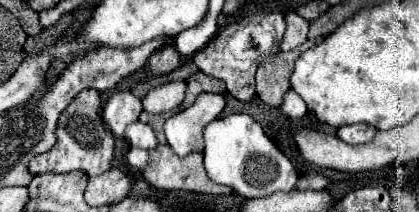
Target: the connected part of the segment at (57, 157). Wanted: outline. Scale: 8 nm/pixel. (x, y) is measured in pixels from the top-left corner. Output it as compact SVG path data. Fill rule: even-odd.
M89 88L79 92L71 104L63 110L59 118L59 128L57 128L57 144L45 152L35 156L29 162L29 172L31 174L43 174L43 172L73 172L81 170L87 176L99 176L101 172L107 172L111 168L113 160L113 136L107 132L107 126L103 124L101 118L101 96L97 90Z

